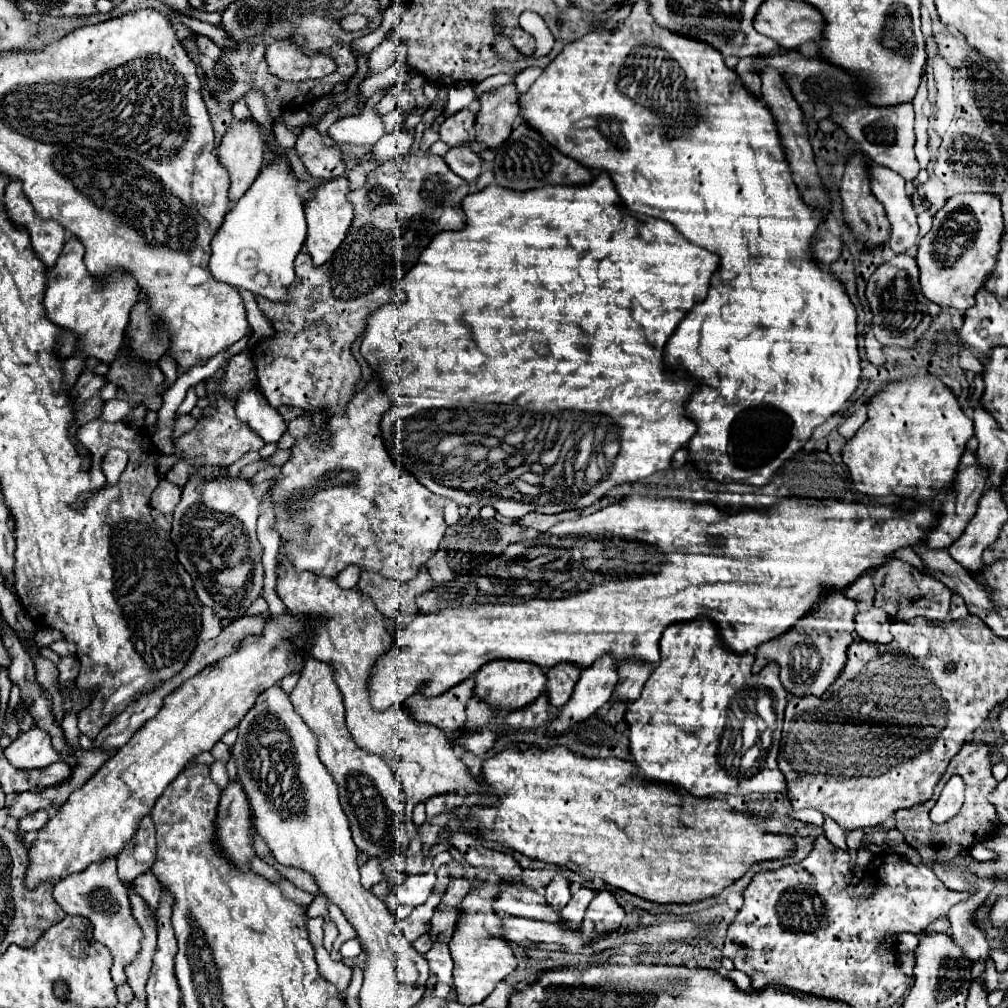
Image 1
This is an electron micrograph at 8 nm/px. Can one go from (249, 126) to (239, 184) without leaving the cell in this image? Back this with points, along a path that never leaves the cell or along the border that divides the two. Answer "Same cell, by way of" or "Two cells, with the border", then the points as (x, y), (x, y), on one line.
Same cell, by way of (245, 168)

